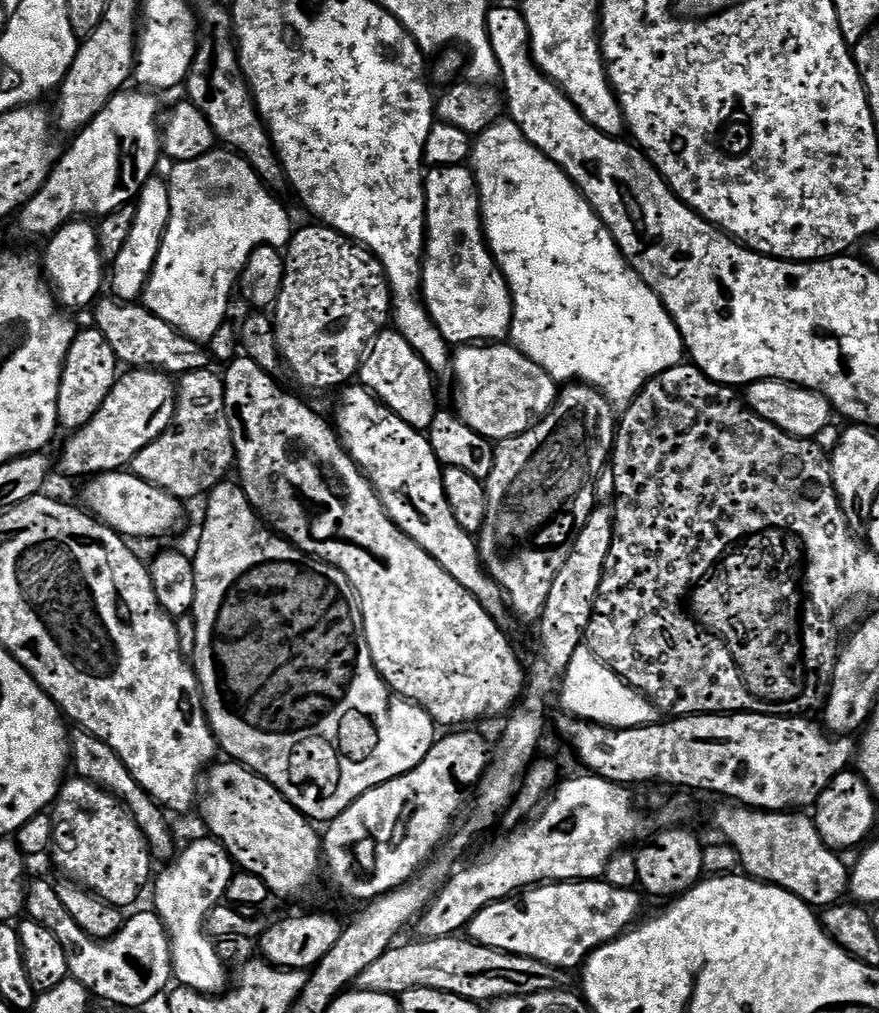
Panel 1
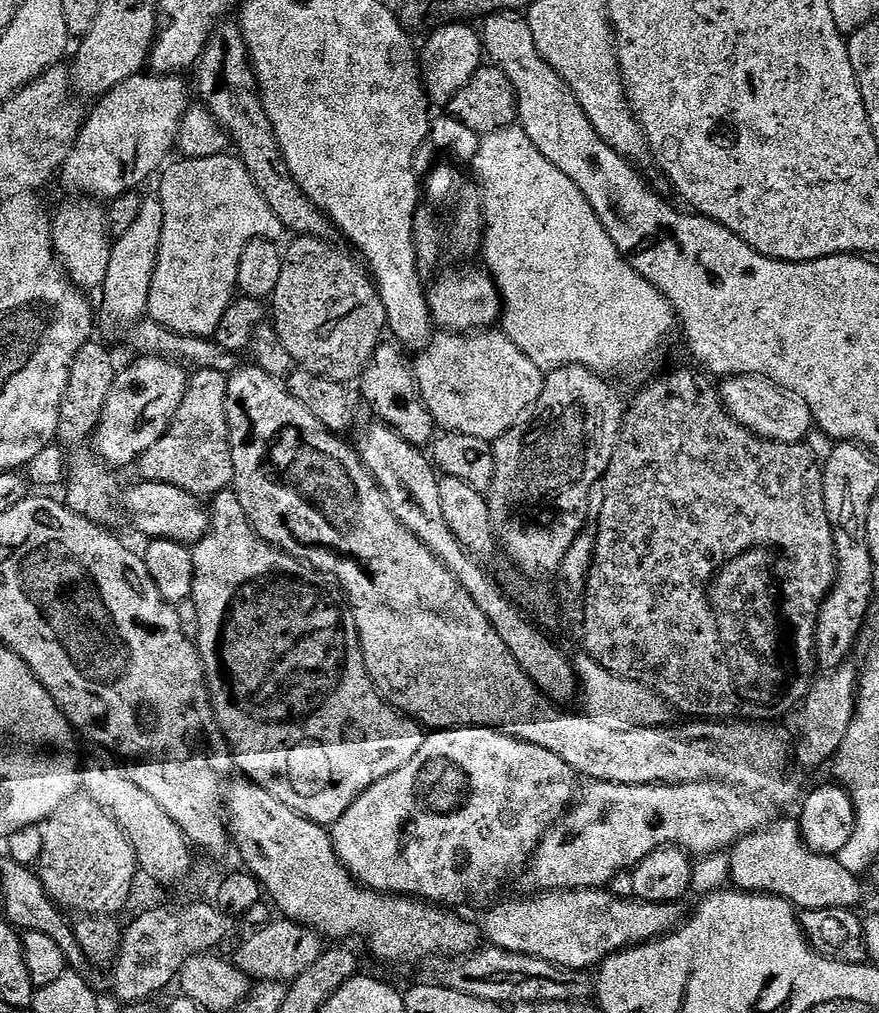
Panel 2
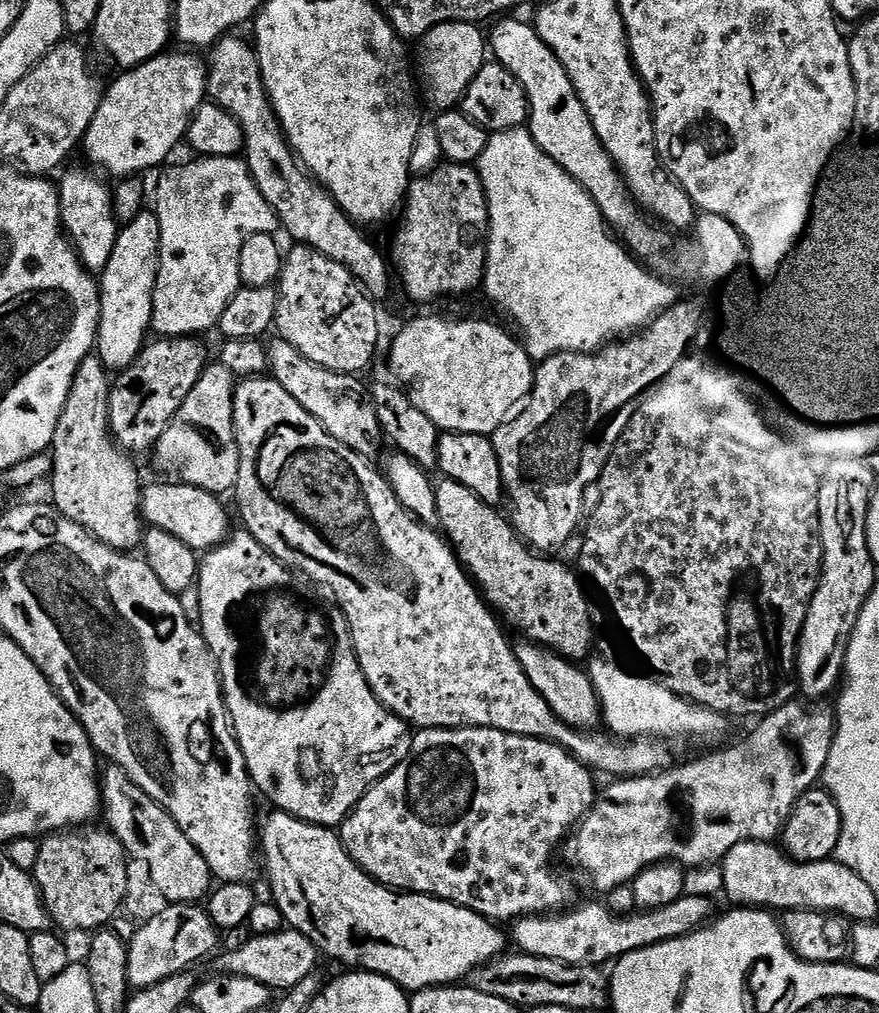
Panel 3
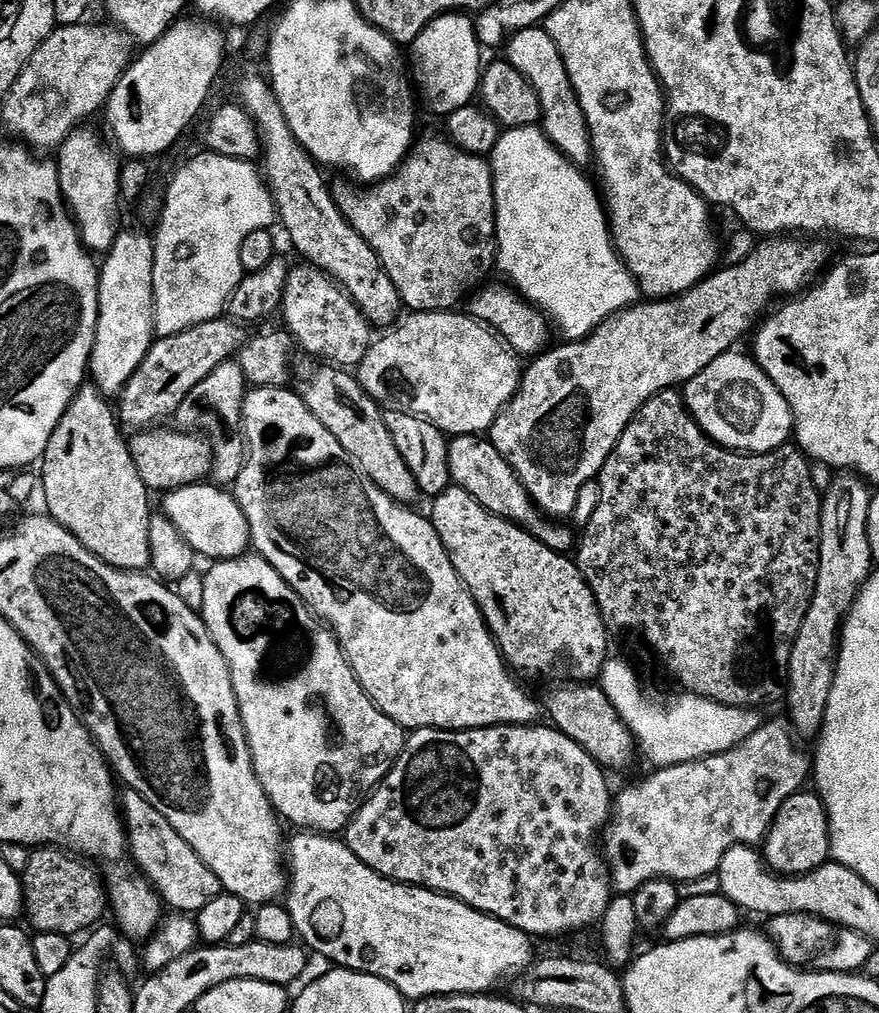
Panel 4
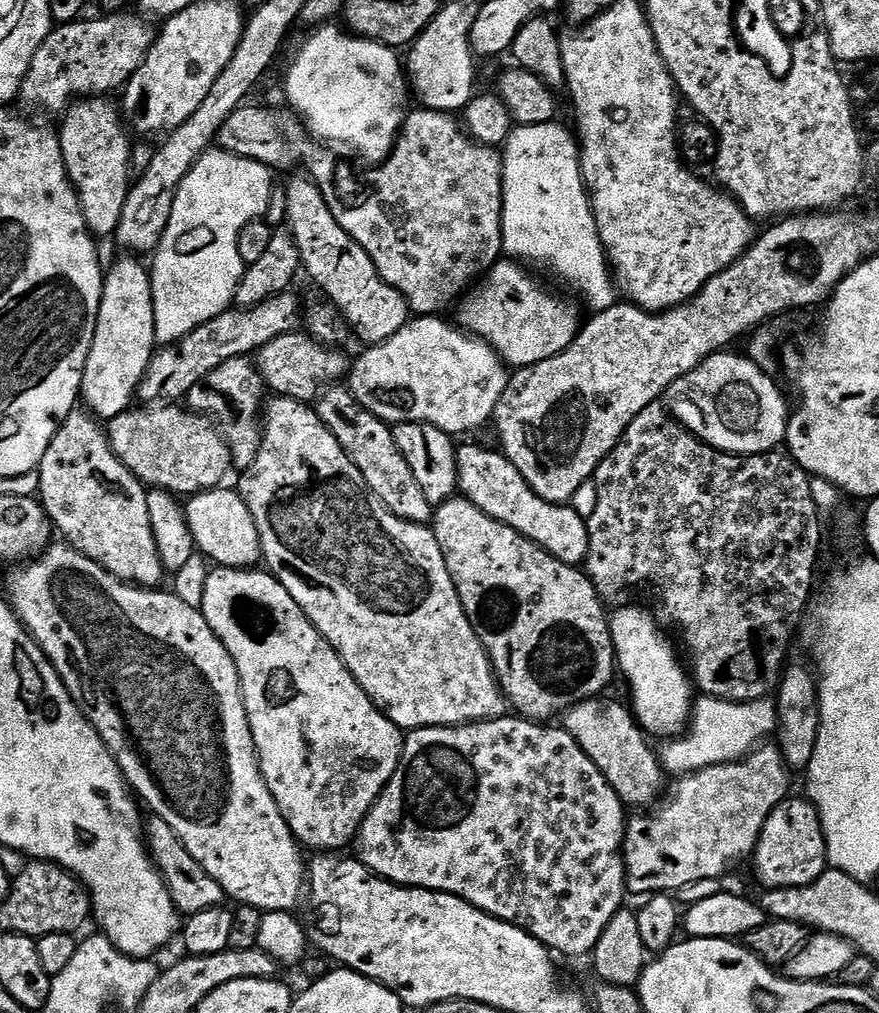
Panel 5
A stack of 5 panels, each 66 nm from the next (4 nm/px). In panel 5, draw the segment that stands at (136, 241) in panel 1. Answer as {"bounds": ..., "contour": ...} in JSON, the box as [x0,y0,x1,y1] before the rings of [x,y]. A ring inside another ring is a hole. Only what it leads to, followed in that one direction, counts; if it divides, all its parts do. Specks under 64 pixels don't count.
{"bounds":[80,259,157,421],"contour":[[[139,259],[120,260],[111,269],[107,269],[104,277],[104,293],[100,299],[98,322],[94,330],[94,342],[90,346],[90,354],[86,358],[84,377],[80,387],[80,395],[87,411],[95,414],[101,421],[112,421],[118,415],[133,407],[138,396],[142,378],[146,374],[149,362],[157,351],[156,327],[154,326],[154,302],[152,301],[152,277],[149,269],[139,264]]]}

